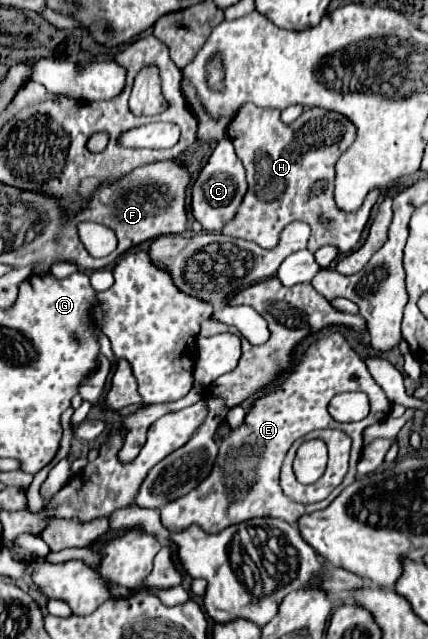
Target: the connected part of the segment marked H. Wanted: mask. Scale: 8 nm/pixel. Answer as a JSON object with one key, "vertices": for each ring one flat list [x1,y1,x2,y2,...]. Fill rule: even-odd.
{"vertices":[[247,103,237,111,229,129,233,131,237,157,241,153,241,163,247,171,249,191,239,207,237,219,223,229,227,237,247,239,263,249,273,249,277,247,285,225,303,221,311,227,311,253,323,245,333,245,339,253,349,253,357,245,381,191,369,192,355,213,345,213,335,205,335,163,355,139,355,127,347,117,327,109,305,109,299,119,285,125,281,123,277,109],[319,215,325,215,331,221,331,227,325,229]]}

